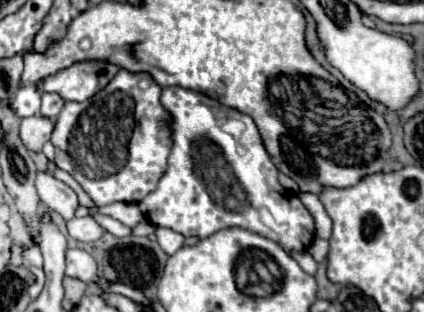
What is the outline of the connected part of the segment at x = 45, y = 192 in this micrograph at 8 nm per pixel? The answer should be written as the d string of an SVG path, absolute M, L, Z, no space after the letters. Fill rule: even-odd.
M37 173L37 191L49 209L57 211L63 219L73 219L79 201L77 193L69 185L61 183L51 173Z

